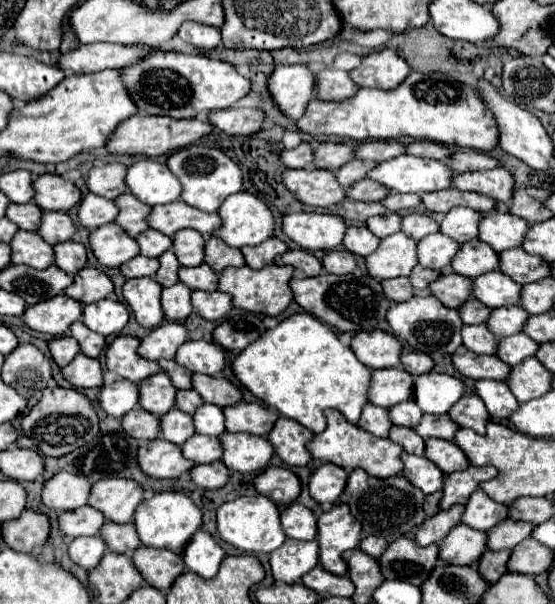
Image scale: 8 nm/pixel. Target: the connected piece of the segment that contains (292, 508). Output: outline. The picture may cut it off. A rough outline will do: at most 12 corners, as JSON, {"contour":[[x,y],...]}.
{"contour":[[297,501],[281,511],[289,539],[313,541],[317,519]]}

